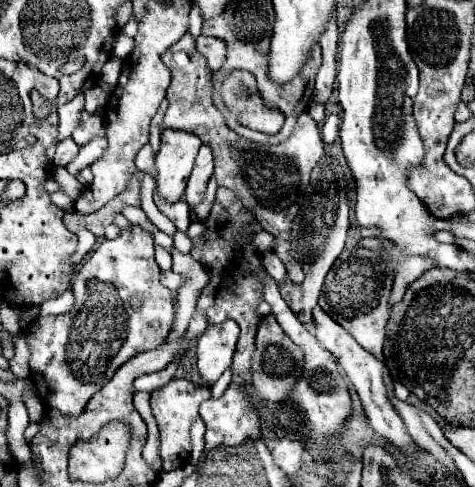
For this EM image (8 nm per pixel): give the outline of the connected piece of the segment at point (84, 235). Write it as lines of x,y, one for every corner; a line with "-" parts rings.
79,230
77,236
79,236
79,248
77,248
73,260
75,260
75,262
81,262
81,260
85,258
85,254
93,248
93,244
95,244
95,236
93,236
89,230

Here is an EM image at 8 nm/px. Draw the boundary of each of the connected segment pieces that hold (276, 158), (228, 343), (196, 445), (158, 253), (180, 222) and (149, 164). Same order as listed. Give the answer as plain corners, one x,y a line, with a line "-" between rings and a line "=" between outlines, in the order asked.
185,32
181,40
177,40
167,52
163,54
165,66
171,70
171,84
167,90
169,108
165,112
163,128
181,128
195,132
203,140
203,144
211,146
213,158
215,158
215,176
217,184
233,190
245,208
255,214
257,222
277,238
277,256
285,264
289,278
295,284
301,284
305,274
301,270
301,264
291,256
287,236
291,230
291,224
301,208
303,196
309,186
309,174
323,156
323,142
319,136
319,128
315,120
303,112
299,116
297,126
289,140
277,146
261,146
251,144
243,140
241,136
235,136
233,130
227,128
223,114
213,104
213,78
211,70
207,66
207,60
197,54
195,48
195,36
191,32
=
225,320
223,324
209,326
197,340
197,368
199,376
209,388
231,366
237,340
239,326
235,320
=
199,418
199,420
193,424
193,428
191,428
191,438
193,438
191,464
193,464
193,466
197,466
197,460
199,460
201,452
203,452
203,434
205,434
205,424
203,424
203,420
=
161,246
155,247
155,260
162,271
170,270
172,267
170,253
=
157,190
153,194
153,198
155,198
155,204
157,204
159,212
163,212
181,232
187,232
189,222
191,222
189,220
189,206
187,206
187,202
183,202
183,200
179,200
179,202
163,200
163,196
159,196
=
147,144
147,146
140,149
135,159
135,164
137,164
137,168
141,172
147,172
157,180
157,176
155,176
155,152
153,152
151,144

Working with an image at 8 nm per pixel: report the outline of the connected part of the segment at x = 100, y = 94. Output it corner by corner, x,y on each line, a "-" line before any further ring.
95,86
84,92
85,110
89,113
95,113
99,106
103,106
106,101
106,93
100,86

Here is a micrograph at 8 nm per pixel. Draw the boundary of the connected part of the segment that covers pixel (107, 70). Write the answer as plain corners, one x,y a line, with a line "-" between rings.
111,56
111,60
103,66
103,74
101,74
101,80
115,86
117,80
119,80
119,72
121,72
121,66
123,66
123,60
119,56

